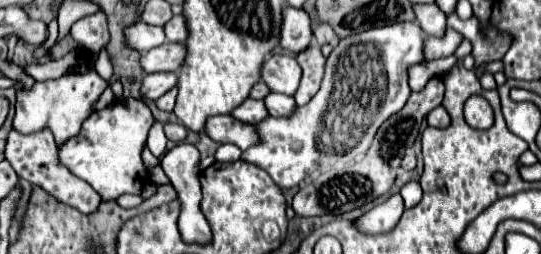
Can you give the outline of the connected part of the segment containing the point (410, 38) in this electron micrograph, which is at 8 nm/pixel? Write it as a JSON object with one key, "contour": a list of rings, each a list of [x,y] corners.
{"contour":[[[397,22],[391,26],[371,28],[341,38],[339,44],[333,48],[333,52],[327,56],[325,74],[319,92],[305,106],[297,106],[289,116],[281,118],[267,116],[265,120],[257,122],[255,130],[259,142],[247,148],[241,154],[241,160],[263,168],[279,188],[293,188],[299,182],[303,182],[313,164],[319,160],[321,152],[327,154],[327,162],[331,162],[331,156],[337,158],[339,166],[351,160],[355,162],[359,156],[363,156],[369,150],[379,126],[405,106],[409,98],[407,68],[409,64],[417,64],[421,60],[423,60],[423,32],[417,22]]]}

